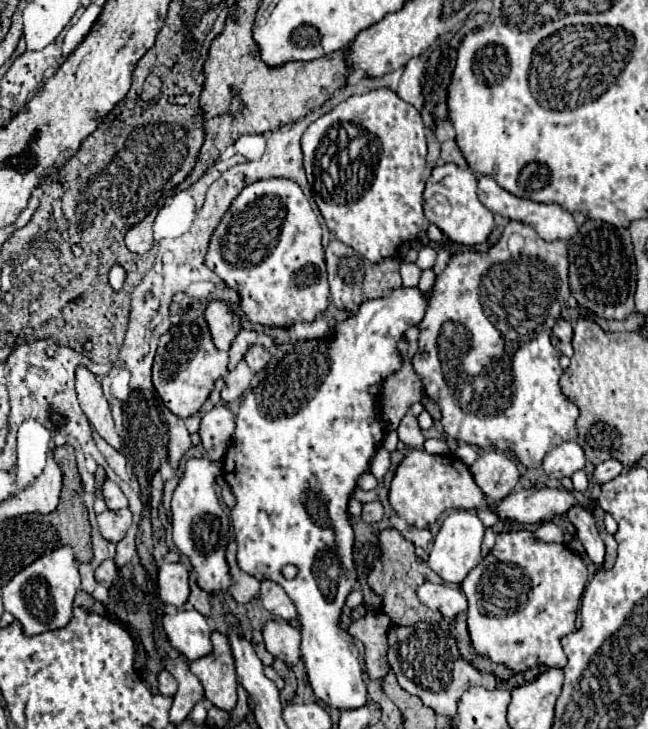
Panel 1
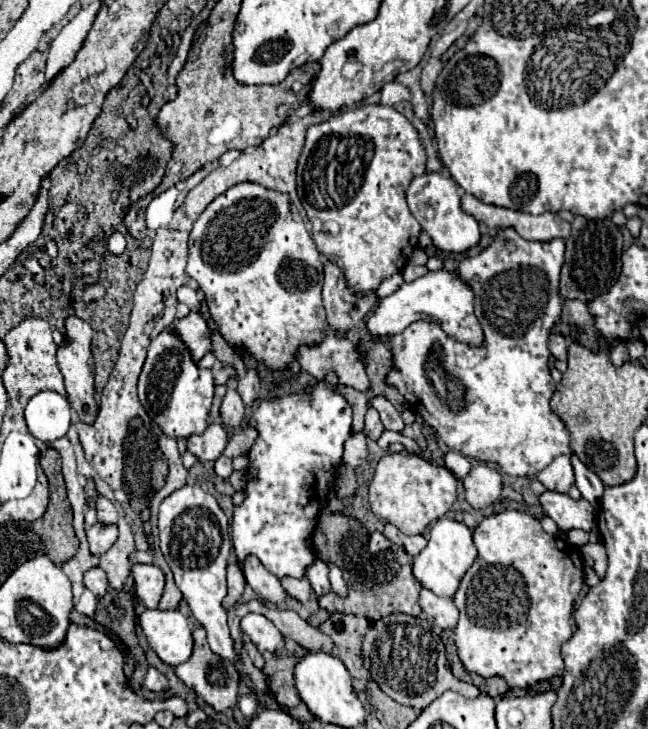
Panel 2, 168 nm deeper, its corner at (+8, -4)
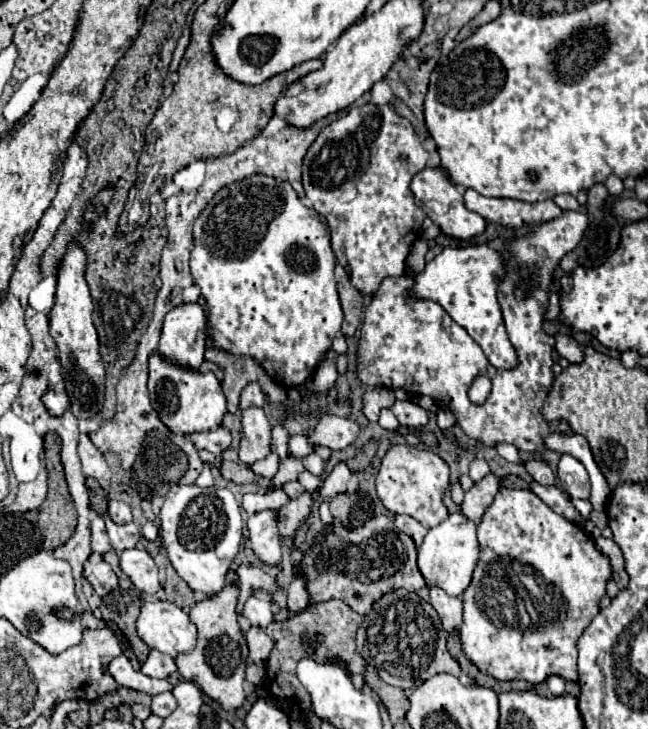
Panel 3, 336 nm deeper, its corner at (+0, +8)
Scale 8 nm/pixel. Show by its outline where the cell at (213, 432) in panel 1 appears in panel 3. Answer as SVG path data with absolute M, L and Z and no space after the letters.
M219 426L213 432L201 432L201 434L191 434L191 442L195 444L197 450L209 450L213 454L221 454L229 448L231 444L231 432L225 426Z

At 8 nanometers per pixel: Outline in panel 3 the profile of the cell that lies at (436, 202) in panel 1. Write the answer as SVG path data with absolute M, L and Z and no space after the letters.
M425 168L425 170L417 172L411 180L411 192L413 192L415 204L441 228L443 234L453 236L453 238L461 238L461 240L469 240L477 234L483 234L485 218L463 206L463 194L457 190L455 184L451 184L445 170Z

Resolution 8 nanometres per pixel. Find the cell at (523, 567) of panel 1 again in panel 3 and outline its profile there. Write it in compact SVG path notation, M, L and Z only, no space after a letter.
M501 488L493 500L493 504L487 508L481 524L477 526L477 540L479 540L479 562L477 568L473 572L473 582L471 586L463 592L463 608L465 608L465 616L463 616L463 626L459 630L459 638L463 644L463 652L465 656L485 674L493 676L495 680L527 680L531 684L539 684L543 680L547 680L549 676L561 676L565 680L577 682L577 640L583 634L583 630L589 626L589 622L597 616L599 612L599 602L605 596L605 586L607 582L613 578L611 572L611 562L607 560L607 556L603 556L603 552L599 552L599 548L595 548L595 542L591 536L587 536L583 532L583 528L579 524L569 522L565 516L557 514L555 510L551 510L537 494L533 494L531 490L509 490L509 488Z

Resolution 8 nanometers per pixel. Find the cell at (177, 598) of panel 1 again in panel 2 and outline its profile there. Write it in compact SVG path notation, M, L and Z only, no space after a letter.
M135 564L131 570L135 578L135 588L139 600L143 600L145 608L157 608L165 590L165 574L159 566Z

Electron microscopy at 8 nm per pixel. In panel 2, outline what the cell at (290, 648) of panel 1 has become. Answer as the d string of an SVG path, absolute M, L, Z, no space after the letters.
M247 614L241 620L241 630L251 638L259 652L277 652L283 650L285 640L281 632L261 614Z

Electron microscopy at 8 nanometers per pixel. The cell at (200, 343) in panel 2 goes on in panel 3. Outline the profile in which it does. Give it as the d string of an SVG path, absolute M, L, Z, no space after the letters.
M181 304L165 320L159 340L159 356L183 368L199 368L205 352L205 314L199 304Z

